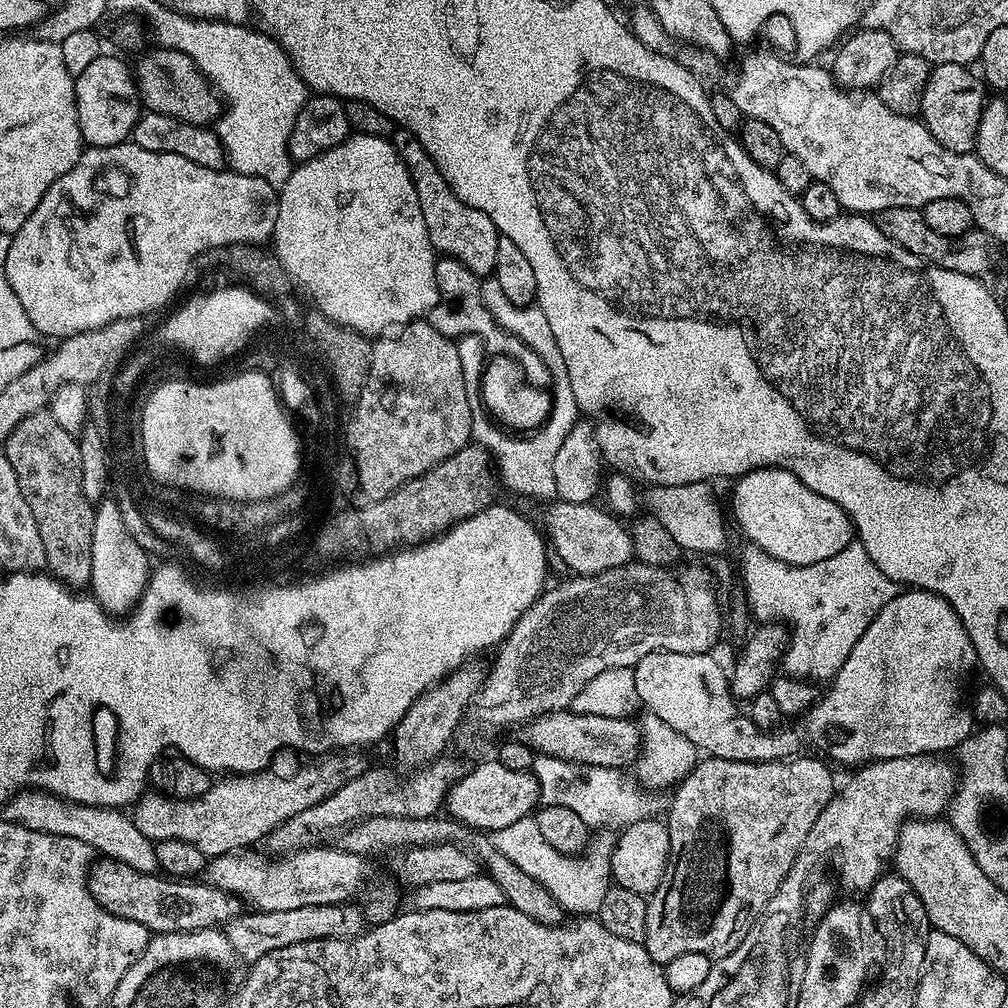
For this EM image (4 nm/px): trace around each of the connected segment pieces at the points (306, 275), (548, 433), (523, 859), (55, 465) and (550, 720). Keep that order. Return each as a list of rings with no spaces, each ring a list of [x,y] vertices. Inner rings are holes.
[[[350,134],[338,146],[297,163],[278,195],[278,218],[271,243],[295,283],[312,295],[315,311],[369,338],[427,317],[432,311],[438,302],[438,256],[428,237],[422,206],[418,206],[418,190],[414,190],[391,139]]]
[[[556,348],[556,376],[559,385],[557,393],[557,412],[572,412],[572,416],[555,416],[553,425],[539,434],[539,437],[530,443],[506,442],[500,438],[495,429],[490,428],[483,420],[482,414],[473,411],[472,414],[472,437],[473,441],[487,449],[493,457],[493,461],[500,475],[501,483],[504,483],[512,490],[532,498],[550,500],[556,496],[556,485],[554,479],[554,457],[562,446],[570,430],[580,418],[580,411],[577,406],[577,399],[570,385],[570,378],[566,371],[566,362],[563,361],[562,350]]]
[[[532,816],[514,822],[514,826],[506,826],[506,830],[498,830],[494,834],[494,843],[498,851],[506,854],[518,870],[522,870],[534,882],[538,882],[556,899],[556,903],[565,913],[576,912],[577,917],[591,916],[599,913],[602,901],[606,899],[612,878],[612,857],[595,846],[589,847],[582,858],[564,856],[538,831],[538,822]]]
[[[48,410],[30,414],[16,429],[10,433],[2,444],[3,455],[14,466],[14,474],[18,478],[18,486],[30,506],[30,514],[34,514],[34,522],[38,522],[38,534],[42,534],[42,546],[46,550],[46,568],[61,584],[67,584],[73,590],[80,590],[91,585],[90,558],[92,557],[92,539],[94,538],[93,501],[86,498],[82,490],[82,458],[80,442],[75,435],[67,432],[55,421]]]
[[[565,710],[563,712],[552,712],[545,716],[540,716],[537,720],[529,720],[527,724],[519,725],[518,728],[518,739],[523,742],[526,746],[530,746],[532,751],[541,755],[549,756],[550,758],[564,759],[571,763],[580,763],[585,766],[600,766],[617,768],[619,770],[631,769],[636,763],[636,759],[640,757],[640,725],[635,719],[632,718],[610,718],[609,716],[599,716],[598,714],[577,714],[571,710]]]

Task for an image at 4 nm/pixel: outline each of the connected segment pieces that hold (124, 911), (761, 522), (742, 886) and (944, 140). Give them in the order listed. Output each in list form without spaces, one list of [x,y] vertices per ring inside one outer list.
[[[107,858],[97,859],[88,872],[90,894],[107,912],[130,922],[138,922],[138,926],[146,926],[152,934],[220,928],[231,924],[241,915],[242,902],[237,896],[231,896],[207,882],[196,883],[200,882],[139,872],[134,870],[134,866]]]
[[[753,468],[745,476],[739,477],[735,484],[736,489],[732,492],[732,516],[736,519],[741,534],[748,539],[749,545],[770,553],[774,558],[801,568],[822,562],[825,556],[840,552],[847,544],[853,543],[852,517],[845,514],[842,506],[830,502],[830,498],[822,498],[822,494],[810,490],[810,486],[803,484],[785,468]]]
[[[805,754],[797,755],[795,758],[786,760],[767,760],[766,762],[746,762],[745,760],[723,760],[717,756],[704,758],[697,763],[692,769],[689,776],[685,776],[679,784],[675,785],[674,791],[671,793],[672,805],[668,808],[668,817],[666,823],[668,825],[668,833],[670,834],[670,850],[668,851],[668,870],[665,872],[662,882],[657,886],[655,892],[651,893],[648,900],[648,913],[646,914],[646,938],[644,939],[644,948],[650,954],[650,958],[654,958],[654,962],[659,964],[669,964],[674,958],[679,958],[681,954],[706,954],[713,958],[721,956],[729,956],[735,948],[742,942],[742,938],[746,938],[746,934],[756,925],[756,919],[762,914],[762,910],[770,902],[770,898],[774,898],[774,894],[778,890],[778,886],[782,886],[782,880],[786,878],[786,874],[790,874],[790,866],[794,866],[794,858],[798,854],[798,850],[802,846],[802,842],[806,842],[806,834],[810,834],[810,826],[814,826],[814,818],[818,818],[818,814],[822,814],[822,810],[826,810],[826,806],[832,800],[834,795],[834,784],[832,788],[832,772],[827,768],[829,765],[823,759],[815,760],[812,756],[804,756]]]
[[[941,62],[933,67],[922,90],[919,119],[923,120],[930,134],[934,134],[936,141],[946,146],[946,150],[972,152],[976,147],[978,122],[986,103],[986,85],[973,69],[972,72],[960,64]]]

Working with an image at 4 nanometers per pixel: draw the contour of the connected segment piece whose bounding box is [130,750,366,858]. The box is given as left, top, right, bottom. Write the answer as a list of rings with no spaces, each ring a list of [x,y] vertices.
[[[285,750],[277,752],[272,758],[271,764],[263,772],[251,774],[232,774],[227,778],[220,778],[213,783],[206,794],[202,794],[199,800],[175,800],[169,796],[161,796],[155,790],[148,790],[141,795],[131,809],[130,815],[134,826],[146,834],[150,841],[181,840],[190,842],[198,850],[202,850],[205,858],[224,856],[228,852],[238,852],[251,849],[252,844],[263,841],[282,822],[294,818],[294,814],[302,814],[302,810],[310,810],[310,806],[318,806],[334,790],[341,788],[346,782],[358,778],[364,773],[366,761],[363,755],[348,750],[343,754],[328,754],[323,757],[321,764],[307,764],[307,759],[301,758],[295,751]]]

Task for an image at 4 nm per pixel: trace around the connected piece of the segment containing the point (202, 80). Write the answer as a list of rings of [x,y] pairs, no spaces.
[[[153,47],[153,52],[145,51],[137,64],[134,64],[136,77],[136,91],[140,93],[140,103],[149,112],[166,114],[170,118],[178,118],[187,124],[211,125],[222,111],[222,100],[215,88],[206,77],[198,70],[198,66],[186,54],[177,48]]]

